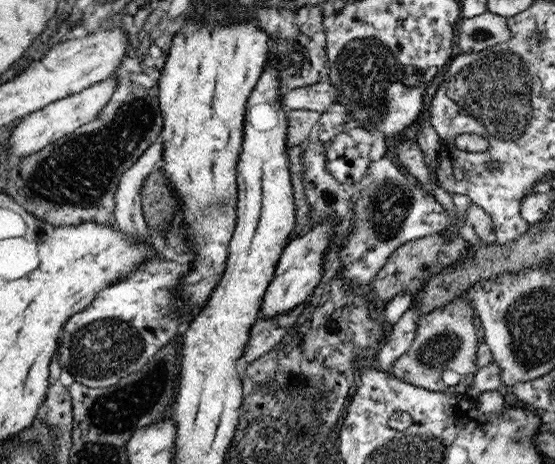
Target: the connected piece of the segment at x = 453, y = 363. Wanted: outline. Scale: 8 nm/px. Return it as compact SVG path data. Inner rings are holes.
M464 292L458 300L437 307L427 315L421 315L411 346L393 363L388 373L407 384L433 392L450 395L462 395L474 381L477 366L477 329L473 324L474 310L472 302L464 298ZM445 370L454 370L461 378L455 386L446 386L441 379Z

